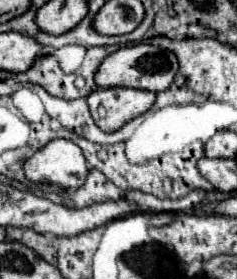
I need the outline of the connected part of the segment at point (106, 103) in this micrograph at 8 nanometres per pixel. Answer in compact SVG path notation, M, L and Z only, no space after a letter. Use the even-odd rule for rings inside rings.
M133 88L95 90L87 96L87 104L95 124L103 132L115 132L135 116L147 112L155 102L155 94Z

